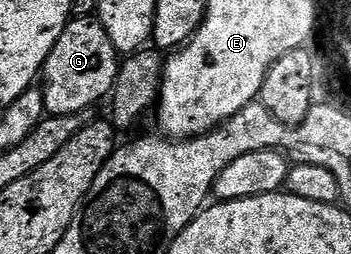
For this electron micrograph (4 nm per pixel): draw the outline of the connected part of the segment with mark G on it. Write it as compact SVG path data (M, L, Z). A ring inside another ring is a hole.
M73 16L58 43L54 43L54 51L50 51L42 70L45 110L53 117L91 110L91 105L111 94L120 62L121 58L114 43L110 43L110 35L106 35L103 23L95 16Z

